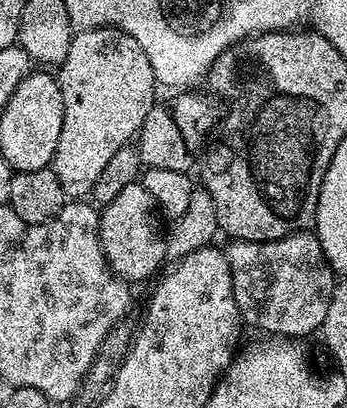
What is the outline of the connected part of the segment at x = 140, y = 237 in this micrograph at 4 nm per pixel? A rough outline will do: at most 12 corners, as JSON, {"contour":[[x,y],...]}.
{"contour":[[139,181],[100,210],[102,252],[135,284],[166,262],[154,200]]}

